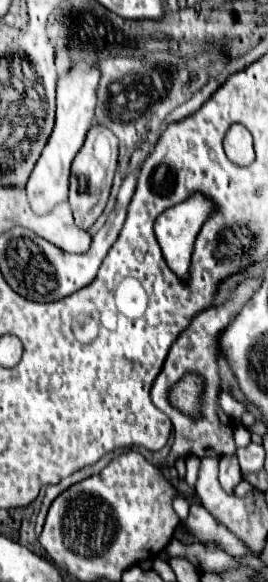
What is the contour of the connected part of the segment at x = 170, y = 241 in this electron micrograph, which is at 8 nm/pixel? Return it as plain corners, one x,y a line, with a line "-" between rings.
193,194
187,202
181,202
169,210
165,210
159,218
155,220
155,236
157,242
163,250
163,258
165,262
171,266
171,270
183,280
189,280
189,266
191,266
191,254
193,254
193,244
195,244
195,236
199,234
203,222
207,220
207,216
213,212
213,204
201,196
201,194

